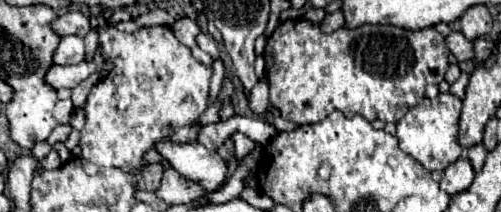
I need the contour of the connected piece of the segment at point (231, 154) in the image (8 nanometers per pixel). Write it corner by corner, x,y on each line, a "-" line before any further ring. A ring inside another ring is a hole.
231,136
227,138
225,143
220,146
220,148
218,148
217,152
227,165
230,164
230,162
234,162
236,160
234,144

